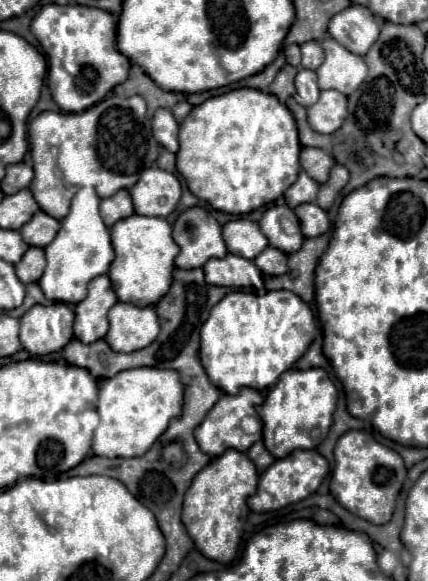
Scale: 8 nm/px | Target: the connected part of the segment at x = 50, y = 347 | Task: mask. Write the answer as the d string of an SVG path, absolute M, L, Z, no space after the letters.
M55 302L49 306L35 304L21 316L21 344L33 356L43 356L61 350L73 338L73 310Z

